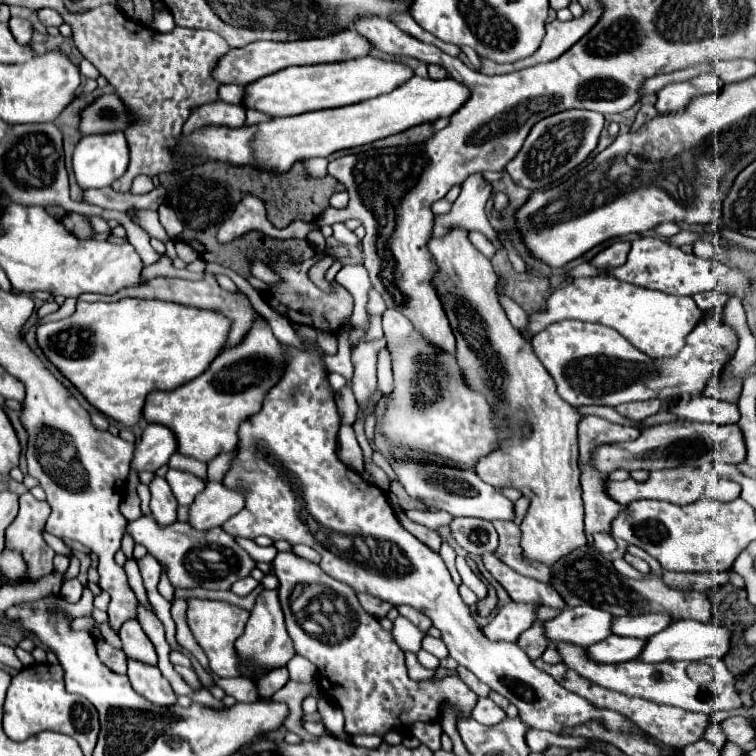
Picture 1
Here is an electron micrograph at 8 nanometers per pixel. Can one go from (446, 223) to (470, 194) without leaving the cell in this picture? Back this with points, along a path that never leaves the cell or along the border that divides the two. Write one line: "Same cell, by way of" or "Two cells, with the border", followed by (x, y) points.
Same cell, by way of (460, 214)

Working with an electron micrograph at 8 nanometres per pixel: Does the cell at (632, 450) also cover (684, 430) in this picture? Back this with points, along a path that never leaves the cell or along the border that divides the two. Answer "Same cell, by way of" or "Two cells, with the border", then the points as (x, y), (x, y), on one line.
Same cell, by way of (658, 441)

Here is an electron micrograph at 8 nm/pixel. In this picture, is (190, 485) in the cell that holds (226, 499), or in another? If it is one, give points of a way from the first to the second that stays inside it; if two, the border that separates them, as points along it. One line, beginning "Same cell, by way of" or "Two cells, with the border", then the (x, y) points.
Two cells, with the border (189, 506), (192, 505), (192, 502), (195, 500), (195, 497), (198, 497), (199, 493), (203, 492), (203, 489), (205, 489), (206, 487), (207, 481)

